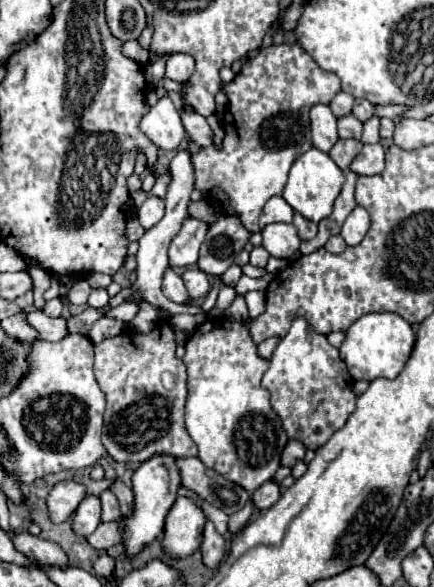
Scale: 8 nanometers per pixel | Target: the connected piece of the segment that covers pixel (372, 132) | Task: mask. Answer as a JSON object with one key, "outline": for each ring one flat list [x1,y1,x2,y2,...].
{"outline":[[372,116,363,125,361,141,365,144,374,144,380,141,379,136,380,118]]}

